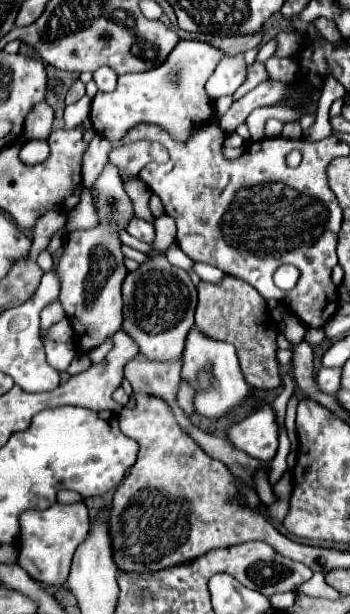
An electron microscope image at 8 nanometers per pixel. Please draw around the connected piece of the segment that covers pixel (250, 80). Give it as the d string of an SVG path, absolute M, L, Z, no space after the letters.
M256 64L256 68L250 66L244 84L242 84L242 86L236 90L236 94L234 94L234 100L240 100L244 94L248 94L252 88L256 88L258 84L262 84L262 82L266 82L266 80L270 80L270 76L268 76L268 72L266 72L266 68L264 68L262 64Z

